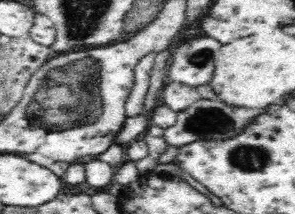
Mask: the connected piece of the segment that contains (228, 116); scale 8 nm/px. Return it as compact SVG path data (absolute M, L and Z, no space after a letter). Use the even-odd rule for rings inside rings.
M201 99L187 108L186 111L178 113L176 125L165 130L163 138L167 145L177 148L197 140L229 139L241 133L241 129L260 113L265 113L265 108L236 107L235 105L223 103L219 99Z

